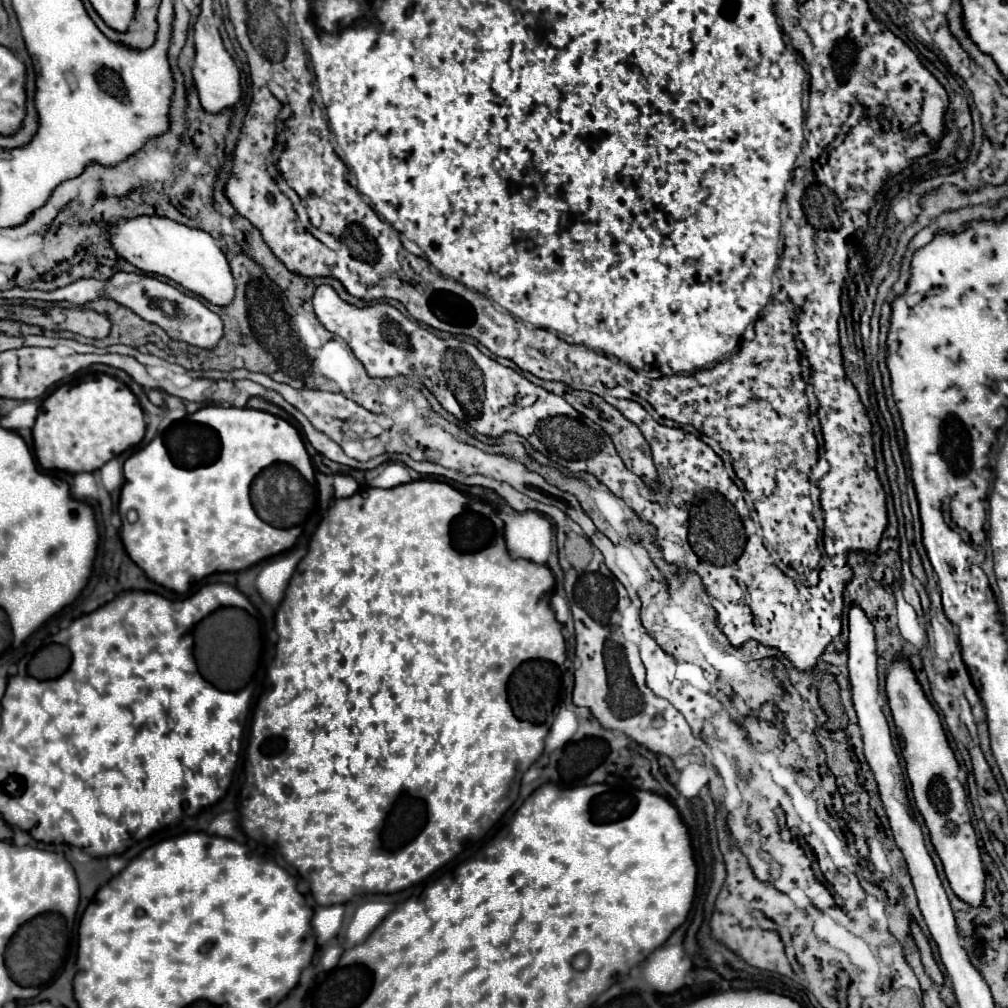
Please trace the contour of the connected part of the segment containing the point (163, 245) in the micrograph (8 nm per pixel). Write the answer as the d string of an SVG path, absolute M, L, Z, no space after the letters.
M136 217L110 227L110 235L116 253L140 271L168 277L184 289L204 297L212 305L226 307L234 299L236 281L228 259L206 231L190 229L166 217Z

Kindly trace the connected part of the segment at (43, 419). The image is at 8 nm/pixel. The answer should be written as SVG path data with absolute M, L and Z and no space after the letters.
M84 375L70 383L60 385L52 391L40 405L36 425L32 427L34 453L42 469L46 471L66 471L66 473L92 473L100 469L104 463L124 453L126 449L138 445L144 437L144 413L138 405L134 393L122 385L120 381L108 375Z

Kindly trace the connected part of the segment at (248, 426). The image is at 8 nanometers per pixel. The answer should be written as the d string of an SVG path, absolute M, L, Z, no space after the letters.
M210 405L210 415L214 415L214 427L192 423L184 417L158 433L144 449L128 457L124 463L126 481L120 491L118 511L126 513L136 509L138 521L132 525L122 525L122 543L128 557L146 573L150 581L176 593L184 593L190 581L202 581L212 573L234 573L248 569L258 561L288 551L296 543L302 529L272 529L252 509L250 483L264 467L270 467L272 463L288 463L294 465L294 469L298 469L310 485L316 483L302 437L288 421L248 407L236 409Z

